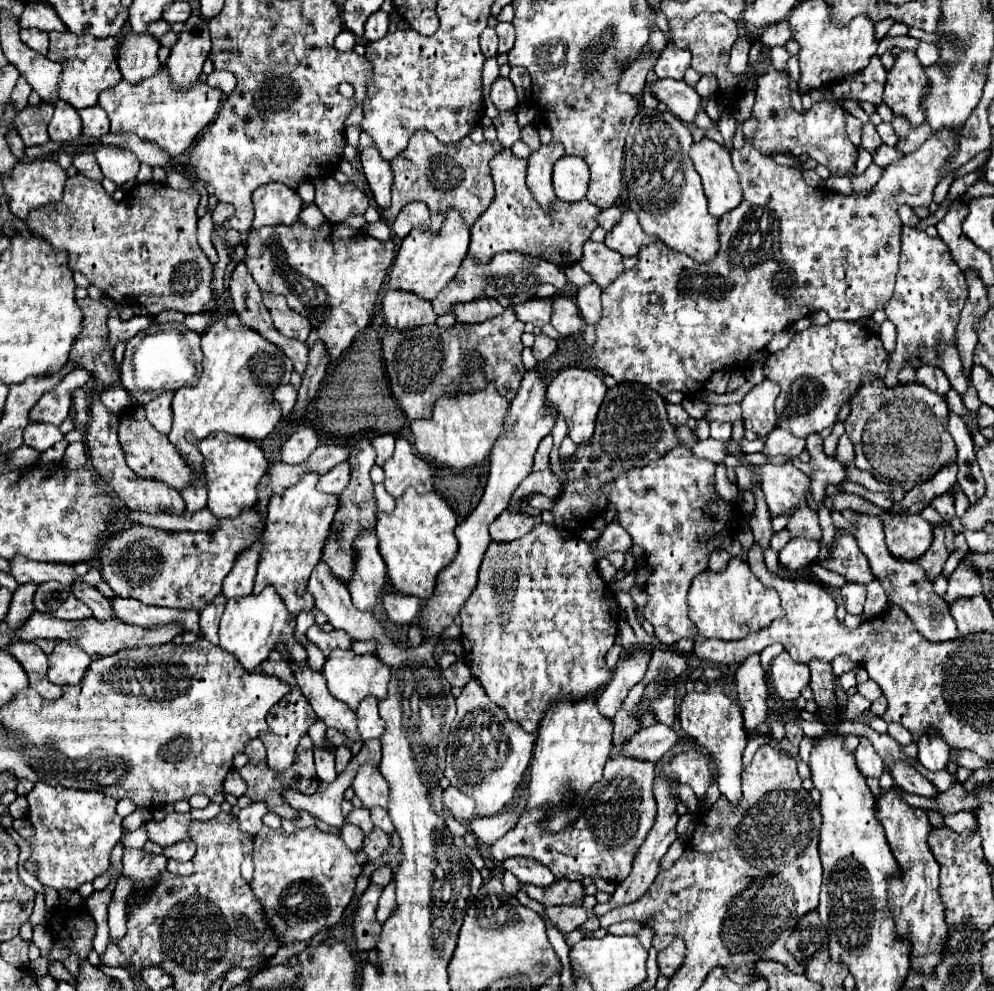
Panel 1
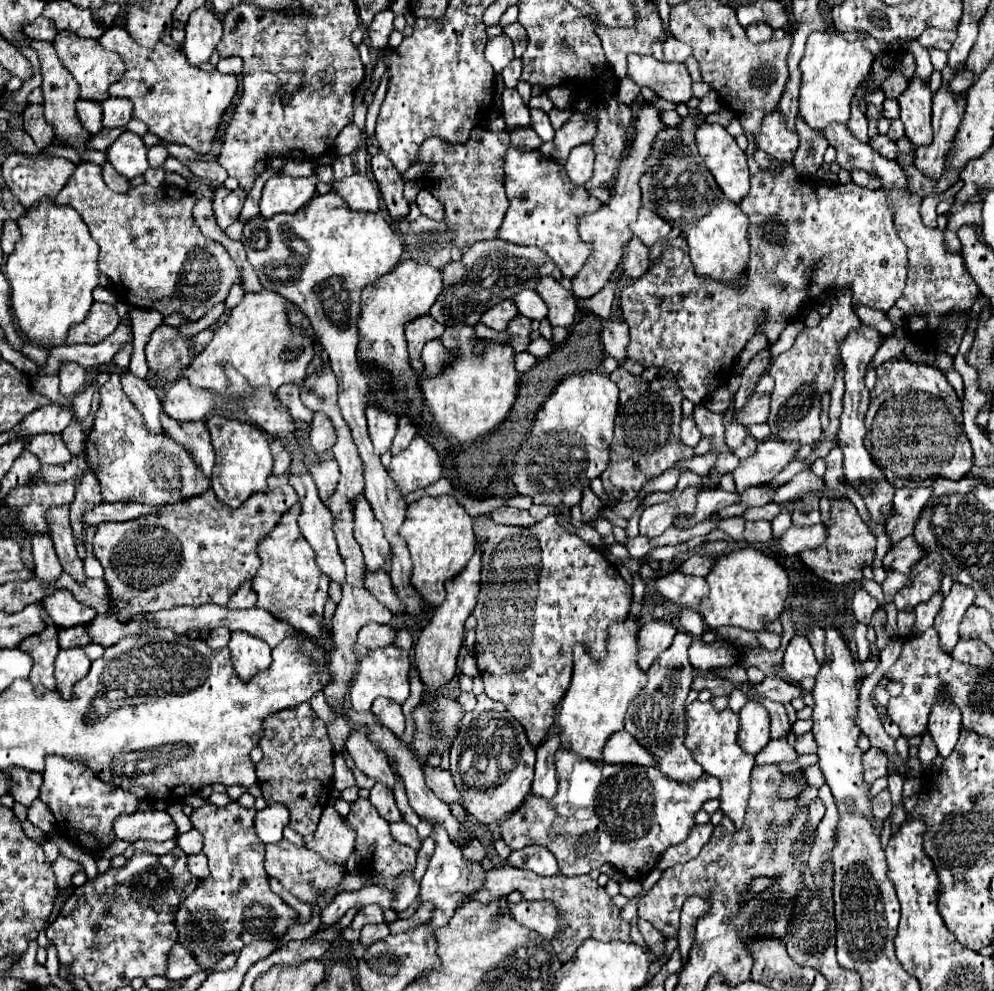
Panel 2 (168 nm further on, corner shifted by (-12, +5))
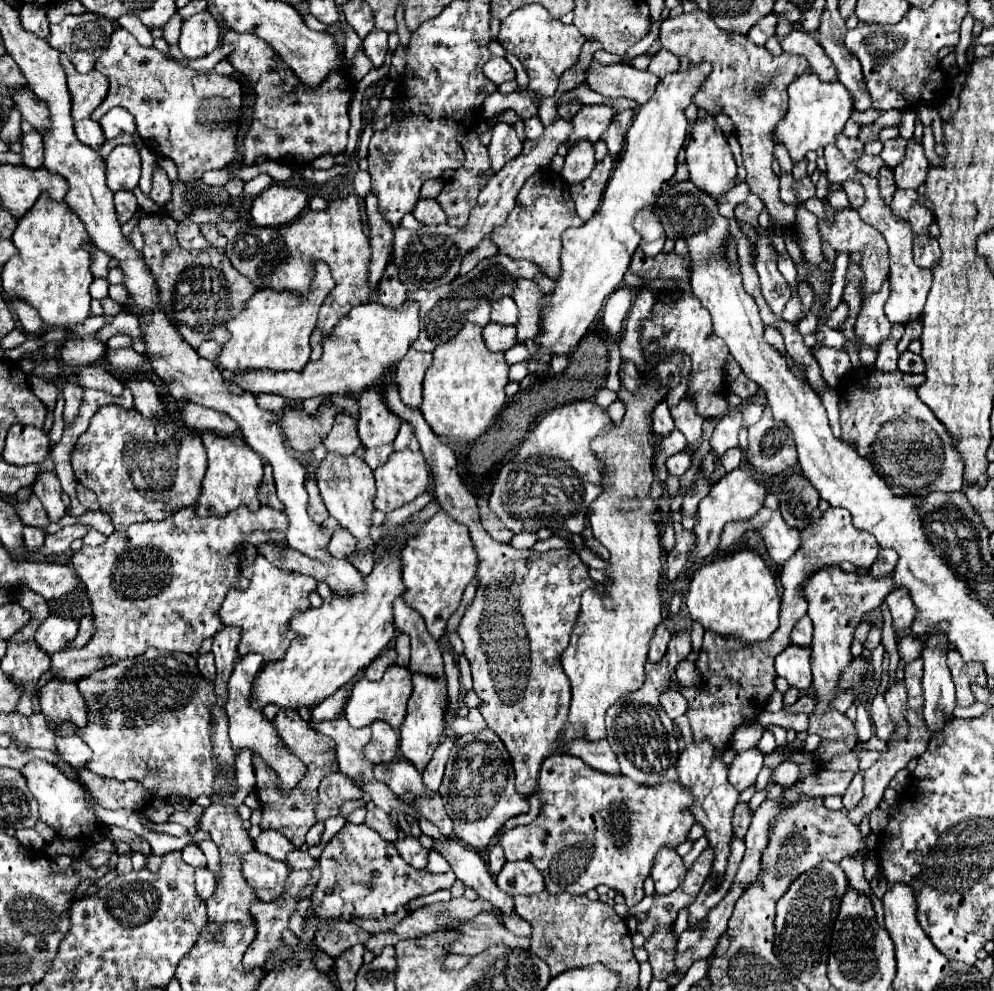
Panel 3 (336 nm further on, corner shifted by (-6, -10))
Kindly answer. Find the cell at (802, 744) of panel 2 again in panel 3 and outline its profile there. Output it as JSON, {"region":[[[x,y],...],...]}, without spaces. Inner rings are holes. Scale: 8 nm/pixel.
{"region":[[[785,761],[775,769],[775,783],[793,785],[799,779],[799,765],[795,761]]]}

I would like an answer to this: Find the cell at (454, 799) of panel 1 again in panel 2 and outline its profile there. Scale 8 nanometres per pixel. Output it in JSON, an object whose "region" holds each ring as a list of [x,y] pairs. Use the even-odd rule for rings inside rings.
{"region":[[[425,764],[425,766],[423,766],[423,774],[425,774],[425,784],[427,784],[427,788],[431,788],[443,802],[447,802],[447,804],[451,804],[451,802],[461,804],[461,800],[459,800],[459,790],[455,788],[453,778],[451,778],[451,774],[449,774],[447,770],[443,770],[441,766],[431,768],[431,766]]]}

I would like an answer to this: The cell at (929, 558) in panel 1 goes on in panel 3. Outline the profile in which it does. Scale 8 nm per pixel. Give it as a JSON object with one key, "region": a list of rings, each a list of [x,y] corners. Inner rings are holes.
{"region":[[[899,587],[893,593],[889,593],[885,601],[887,601],[889,611],[893,615],[893,627],[897,631],[911,627],[911,623],[917,615],[917,607],[913,607],[913,601],[909,599],[909,591],[905,587]]]}

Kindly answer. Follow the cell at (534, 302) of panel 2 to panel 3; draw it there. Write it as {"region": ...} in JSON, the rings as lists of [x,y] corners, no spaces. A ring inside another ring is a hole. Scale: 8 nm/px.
{"region":[[[505,297],[497,303],[493,303],[493,311],[491,311],[491,321],[499,323],[499,325],[515,325],[517,323],[517,305],[511,297]]]}

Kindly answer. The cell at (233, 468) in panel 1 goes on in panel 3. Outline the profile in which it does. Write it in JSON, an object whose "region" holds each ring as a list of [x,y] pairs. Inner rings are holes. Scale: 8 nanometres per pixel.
{"region":[[[211,431],[201,433],[203,447],[207,451],[207,473],[201,485],[201,495],[197,503],[197,513],[203,517],[215,515],[215,517],[225,517],[227,513],[235,511],[241,505],[247,505],[251,511],[259,509],[259,483],[263,479],[263,459],[245,443],[241,435],[217,435]]]}

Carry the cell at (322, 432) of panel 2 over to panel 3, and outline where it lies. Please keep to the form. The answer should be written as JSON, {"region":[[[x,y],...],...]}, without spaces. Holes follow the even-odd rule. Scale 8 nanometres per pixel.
{"region":[[[339,413],[335,415],[331,433],[321,443],[327,449],[327,453],[337,453],[341,457],[351,455],[361,445],[353,419],[349,419],[347,415],[339,415]]]}

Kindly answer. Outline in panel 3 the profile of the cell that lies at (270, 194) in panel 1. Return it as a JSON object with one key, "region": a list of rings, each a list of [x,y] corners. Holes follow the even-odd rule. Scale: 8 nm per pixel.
{"region":[[[273,183],[259,193],[251,205],[251,219],[259,227],[279,227],[291,223],[307,207],[307,193],[295,187]]]}

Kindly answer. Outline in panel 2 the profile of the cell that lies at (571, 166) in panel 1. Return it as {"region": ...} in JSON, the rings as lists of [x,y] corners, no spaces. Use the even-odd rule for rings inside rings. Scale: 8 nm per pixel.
{"region":[[[581,144],[571,150],[565,168],[567,168],[567,174],[573,184],[583,186],[591,178],[593,160],[595,160],[595,152],[593,152],[591,144]]]}

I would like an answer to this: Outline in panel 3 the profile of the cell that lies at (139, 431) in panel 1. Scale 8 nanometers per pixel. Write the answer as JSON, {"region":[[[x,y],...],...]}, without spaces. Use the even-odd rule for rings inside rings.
{"region":[[[85,367],[79,371],[79,383],[81,387],[89,387],[89,389],[99,389],[99,391],[107,391],[111,395],[121,395],[121,391],[125,389],[125,385],[113,377],[107,369],[103,367]]]}

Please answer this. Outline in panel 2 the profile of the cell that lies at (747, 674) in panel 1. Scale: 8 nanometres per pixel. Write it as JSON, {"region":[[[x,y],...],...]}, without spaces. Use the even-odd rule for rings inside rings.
{"region":[[[749,700],[745,708],[739,712],[737,742],[747,754],[755,756],[769,744],[769,740],[769,714],[759,702]]]}

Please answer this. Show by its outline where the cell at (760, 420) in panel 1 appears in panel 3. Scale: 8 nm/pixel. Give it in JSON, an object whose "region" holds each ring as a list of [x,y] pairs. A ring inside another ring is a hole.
{"region":[[[729,409],[729,413],[719,419],[719,425],[715,425],[711,439],[711,447],[717,453],[717,457],[721,457],[727,449],[739,445],[737,433],[741,427],[743,427],[743,415],[737,409]]]}

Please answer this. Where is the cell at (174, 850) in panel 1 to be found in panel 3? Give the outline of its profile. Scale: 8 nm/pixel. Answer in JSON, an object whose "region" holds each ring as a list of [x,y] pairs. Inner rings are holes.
{"region":[[[187,845],[183,851],[181,851],[181,855],[183,855],[183,861],[187,863],[187,865],[191,865],[191,867],[207,867],[207,859],[205,859],[205,855],[199,851],[199,847],[197,845]]]}

